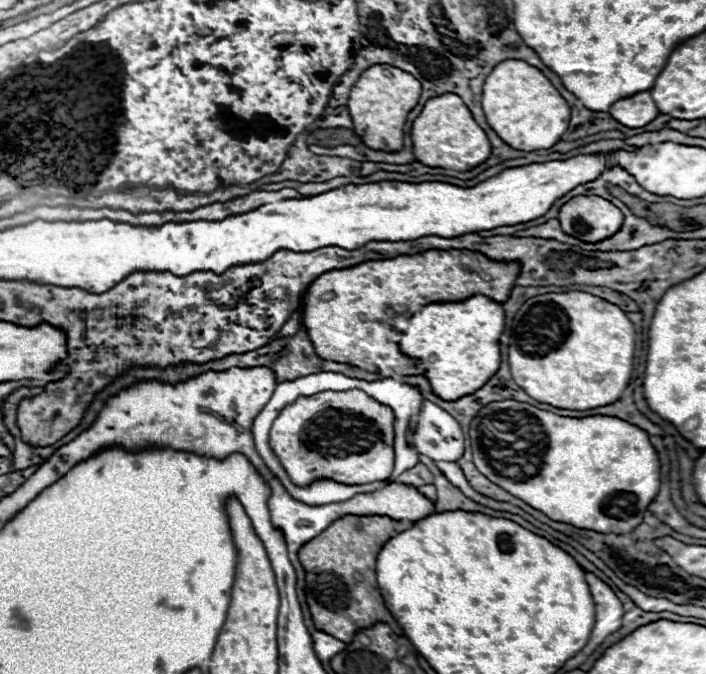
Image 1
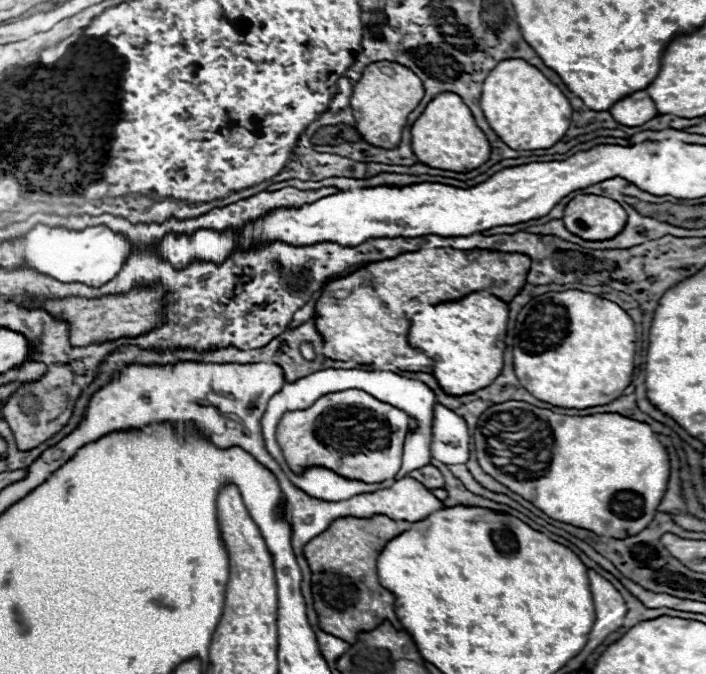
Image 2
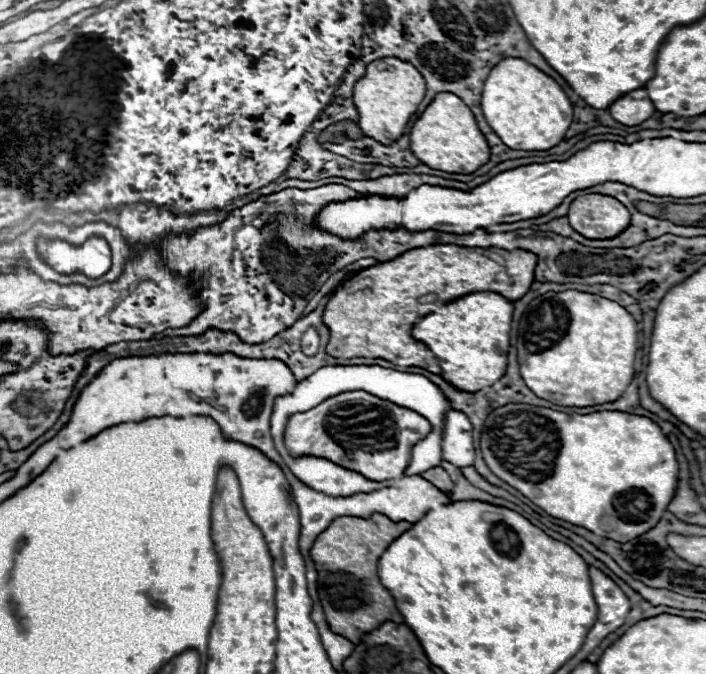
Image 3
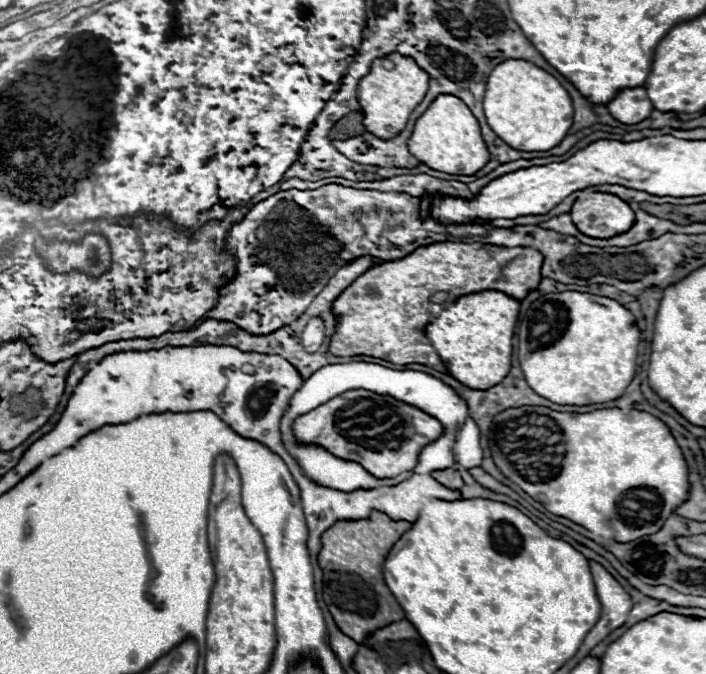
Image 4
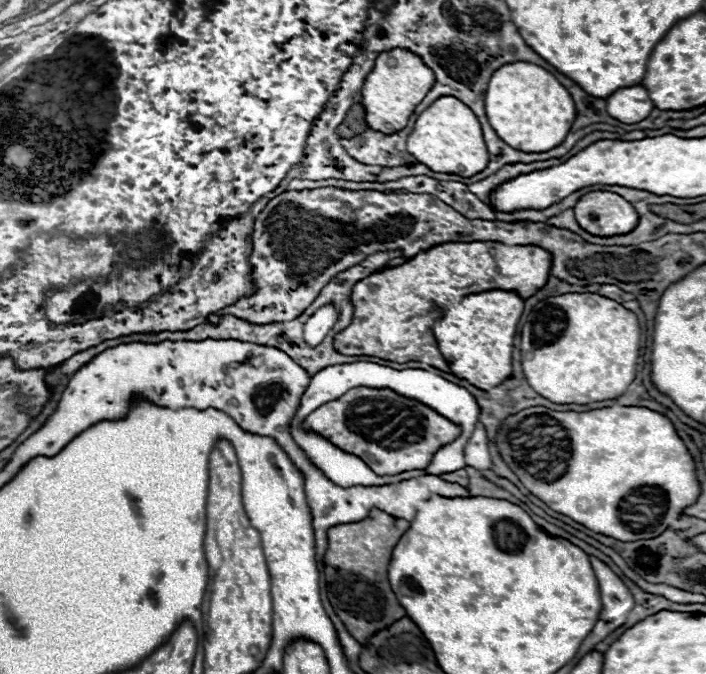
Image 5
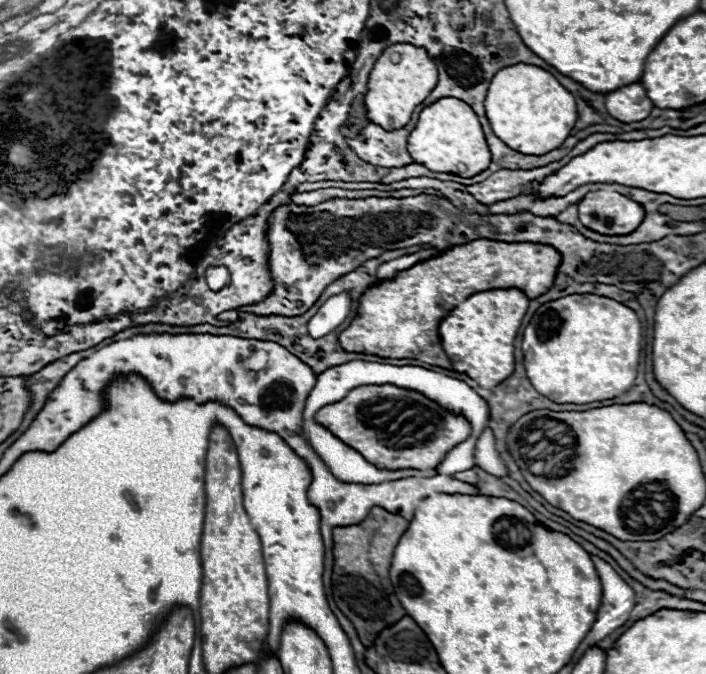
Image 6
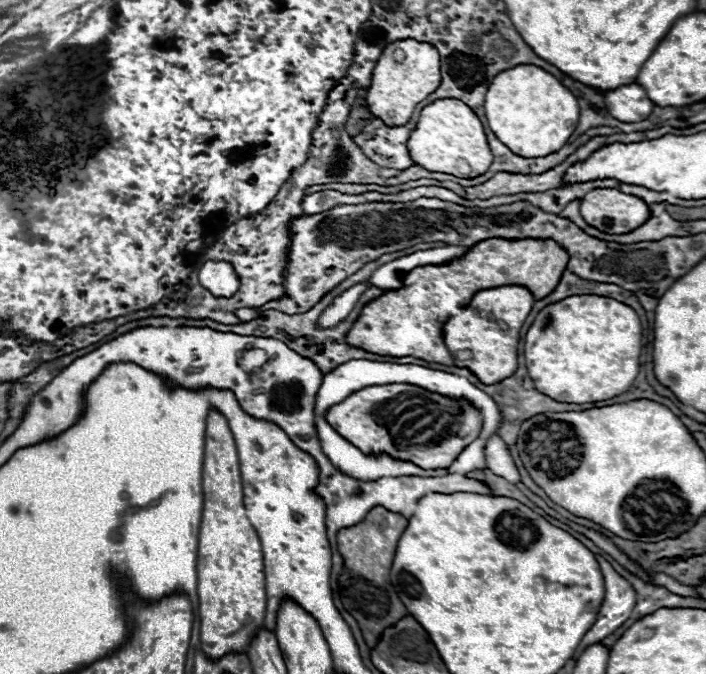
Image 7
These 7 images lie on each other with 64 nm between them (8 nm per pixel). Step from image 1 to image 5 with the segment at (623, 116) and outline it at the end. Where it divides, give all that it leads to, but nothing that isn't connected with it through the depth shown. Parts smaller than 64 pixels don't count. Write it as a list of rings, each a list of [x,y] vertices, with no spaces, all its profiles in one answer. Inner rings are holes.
[[[628,86],[628,90],[616,90],[616,94],[608,96],[606,108],[612,118],[624,124],[634,124],[644,120],[652,112],[654,104],[648,98],[644,86]]]

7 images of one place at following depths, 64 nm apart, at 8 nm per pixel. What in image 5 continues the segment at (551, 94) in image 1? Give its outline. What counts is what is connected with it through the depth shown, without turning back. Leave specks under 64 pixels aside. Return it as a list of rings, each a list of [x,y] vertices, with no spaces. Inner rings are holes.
[[[528,62],[504,64],[496,70],[486,90],[486,116],[496,134],[522,152],[548,152],[560,146],[576,118],[568,90],[544,68]]]

